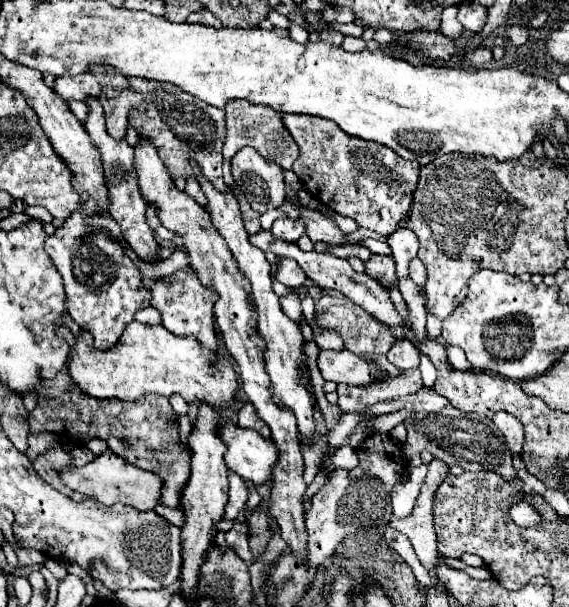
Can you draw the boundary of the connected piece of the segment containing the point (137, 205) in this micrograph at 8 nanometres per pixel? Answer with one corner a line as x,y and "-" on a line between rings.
89,96
85,100
85,104
89,108
85,130
91,136
93,146
101,154
105,184
109,190
109,214
121,226
123,238
129,244
129,248
137,254
137,258
147,264
157,264
157,262
161,262
161,258
159,258
161,244
155,240
153,228
147,224
147,218
145,218
147,200
143,200
143,194
139,192
137,172
135,172
135,164
133,164
133,146
129,146
125,138
115,140
113,136
107,136
107,128
103,128
103,106
99,104
99,100
95,100
95,96

